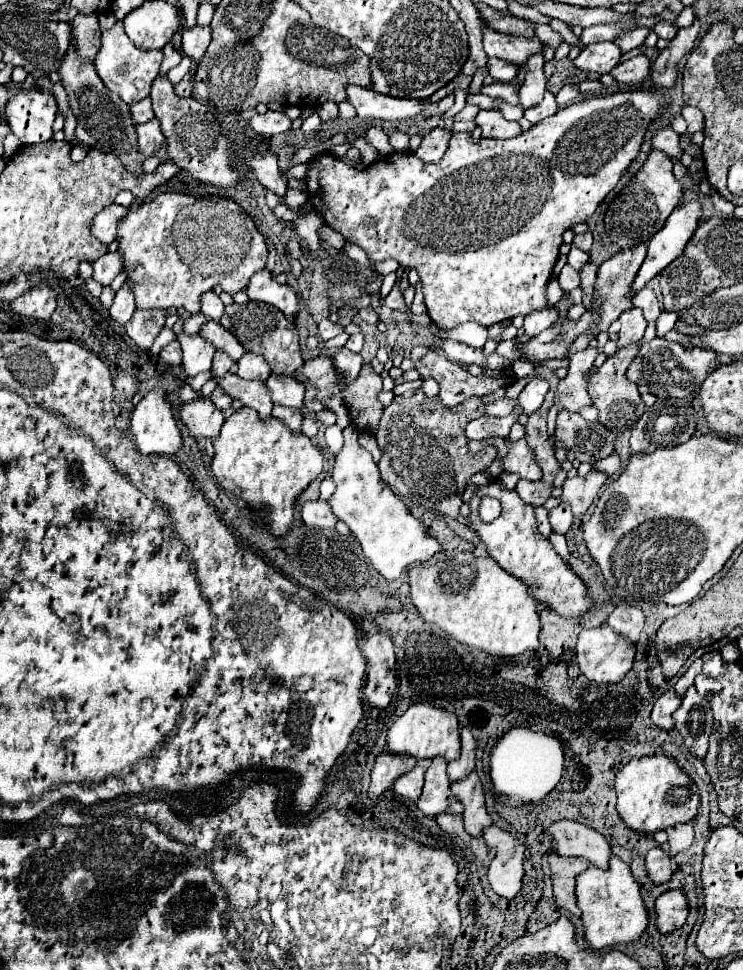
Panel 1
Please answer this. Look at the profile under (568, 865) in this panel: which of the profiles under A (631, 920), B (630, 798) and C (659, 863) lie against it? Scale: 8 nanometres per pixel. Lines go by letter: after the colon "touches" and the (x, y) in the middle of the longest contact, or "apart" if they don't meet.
A: touches (575, 892)
B: apart
C: apart

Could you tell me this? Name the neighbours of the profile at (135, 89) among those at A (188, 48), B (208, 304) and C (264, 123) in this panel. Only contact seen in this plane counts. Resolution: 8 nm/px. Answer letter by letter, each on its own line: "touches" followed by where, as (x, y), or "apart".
A: apart
B: apart
C: apart

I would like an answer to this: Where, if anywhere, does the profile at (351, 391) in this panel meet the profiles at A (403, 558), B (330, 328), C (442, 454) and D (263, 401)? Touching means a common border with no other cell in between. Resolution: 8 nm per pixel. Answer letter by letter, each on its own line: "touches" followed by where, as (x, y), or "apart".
A: touches (354, 428)
B: apart
C: touches (379, 420)
D: apart

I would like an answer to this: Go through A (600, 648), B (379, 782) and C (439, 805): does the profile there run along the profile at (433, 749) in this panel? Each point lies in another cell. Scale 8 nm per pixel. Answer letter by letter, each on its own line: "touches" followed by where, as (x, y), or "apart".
A: apart
B: touches (401, 752)
C: touches (440, 755)

